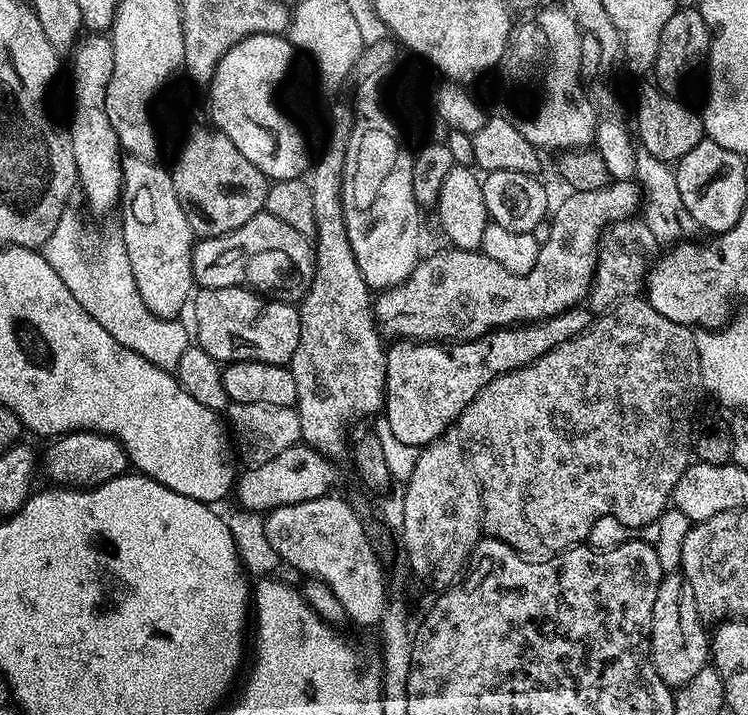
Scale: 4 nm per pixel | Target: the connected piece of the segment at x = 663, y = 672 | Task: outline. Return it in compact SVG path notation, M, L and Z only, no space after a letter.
M683 574L665 575L664 579L658 585L658 594L654 598L654 610L652 611L652 665L654 670L658 670L658 678L662 678L662 682L666 682L668 687L673 690L679 690L683 684L690 682L690 678L694 678L694 674L698 674L698 670L702 670L709 663L710 660L710 636L706 631L704 633L705 625L700 619L700 615L696 610L696 603L694 602L694 590L690 590L690 582L686 582Z

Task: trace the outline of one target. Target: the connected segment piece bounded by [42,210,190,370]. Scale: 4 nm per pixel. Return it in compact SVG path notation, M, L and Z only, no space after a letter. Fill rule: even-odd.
M72 211L64 212L54 234L44 244L44 261L54 269L58 278L62 278L66 290L70 290L82 310L86 310L86 314L90 314L90 318L94 318L119 344L142 354L142 358L154 362L159 368L175 369L190 347L189 325L187 328L179 319L163 320L155 316L146 302L142 302L142 294L138 294L128 249L119 239L99 240L91 236L83 218Z

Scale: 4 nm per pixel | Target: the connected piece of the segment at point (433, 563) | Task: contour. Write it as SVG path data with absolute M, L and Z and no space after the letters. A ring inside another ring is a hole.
M438 439L419 449L417 465L406 481L405 488L408 489L402 492L402 535L408 550L408 564L422 583L439 590L447 590L461 579L469 563L468 555L473 555L476 545L482 539L484 526L480 484L472 473L472 467L468 465L461 441L448 439Z

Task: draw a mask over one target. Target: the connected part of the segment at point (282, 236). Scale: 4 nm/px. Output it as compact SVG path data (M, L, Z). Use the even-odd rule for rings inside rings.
M267 210L259 212L246 226L233 232L212 234L192 250L192 275L200 288L247 286L288 302L303 301L316 273L316 249L294 226L286 226Z

